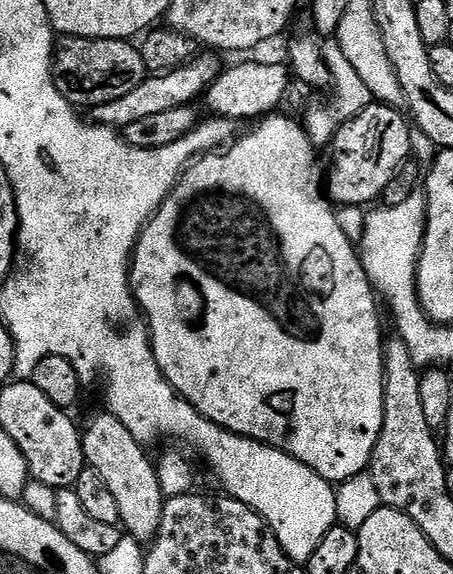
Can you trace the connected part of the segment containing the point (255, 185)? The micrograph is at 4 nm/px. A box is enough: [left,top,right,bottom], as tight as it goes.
[129,114,385,482]

